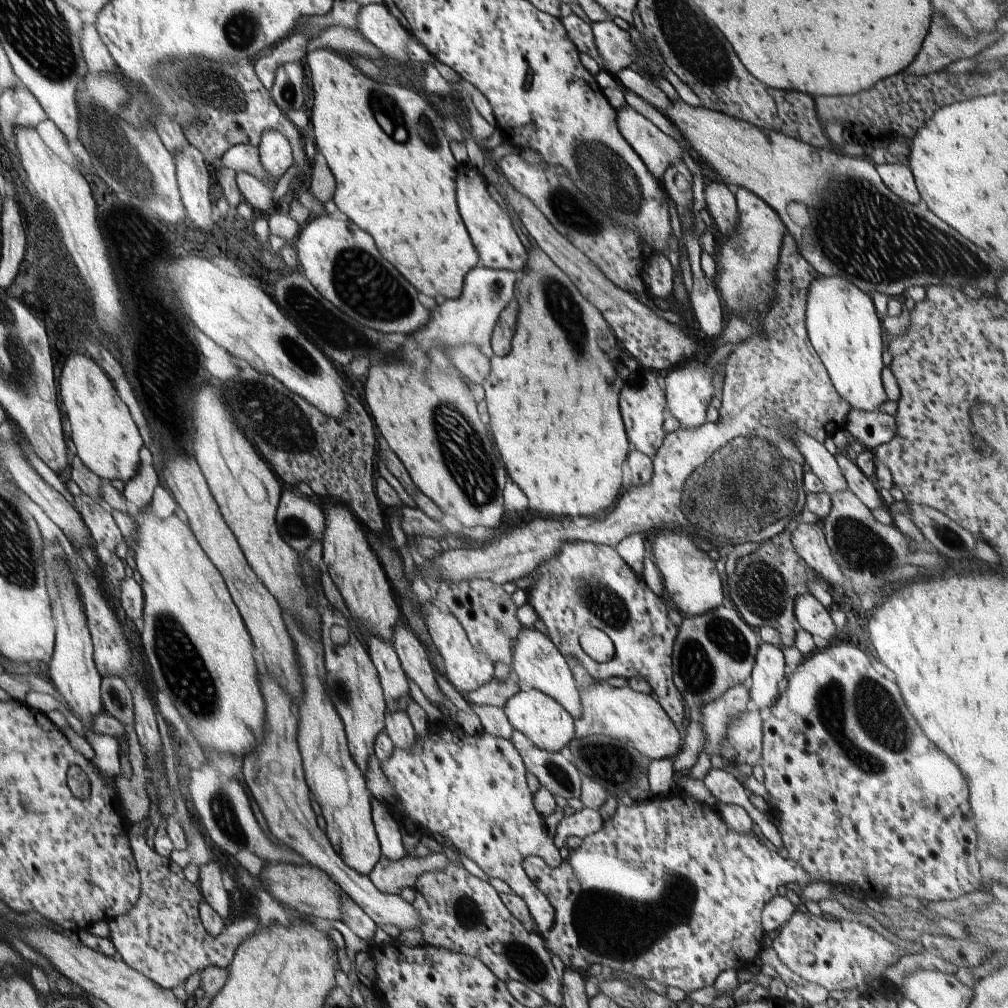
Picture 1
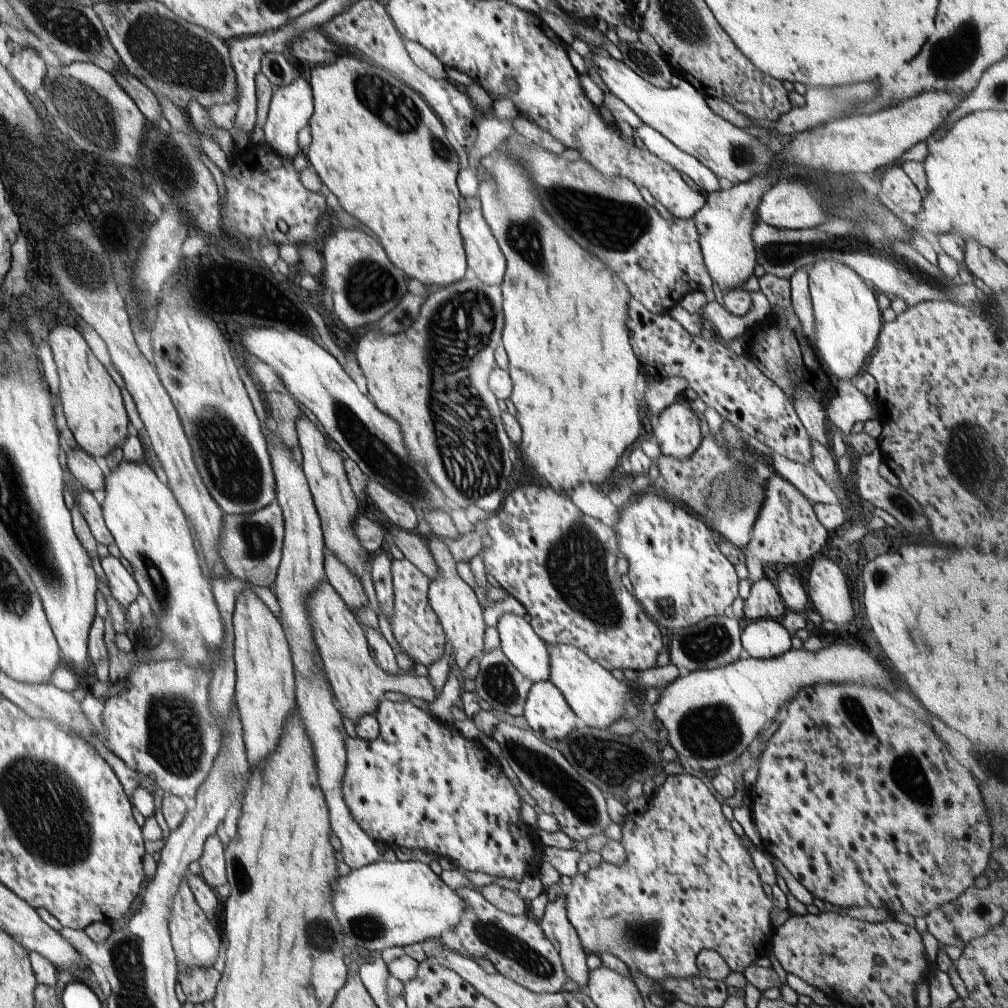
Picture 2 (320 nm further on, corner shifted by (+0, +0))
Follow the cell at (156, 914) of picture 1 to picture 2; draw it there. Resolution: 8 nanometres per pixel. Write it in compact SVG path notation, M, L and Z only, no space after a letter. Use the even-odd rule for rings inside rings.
M186 876L183 877L178 892L175 894L169 926L175 949L178 972L191 969L192 967L213 966L217 959L218 946L220 946L221 941L218 932L220 928L216 928L211 923L211 920L196 902L195 896L187 885Z

